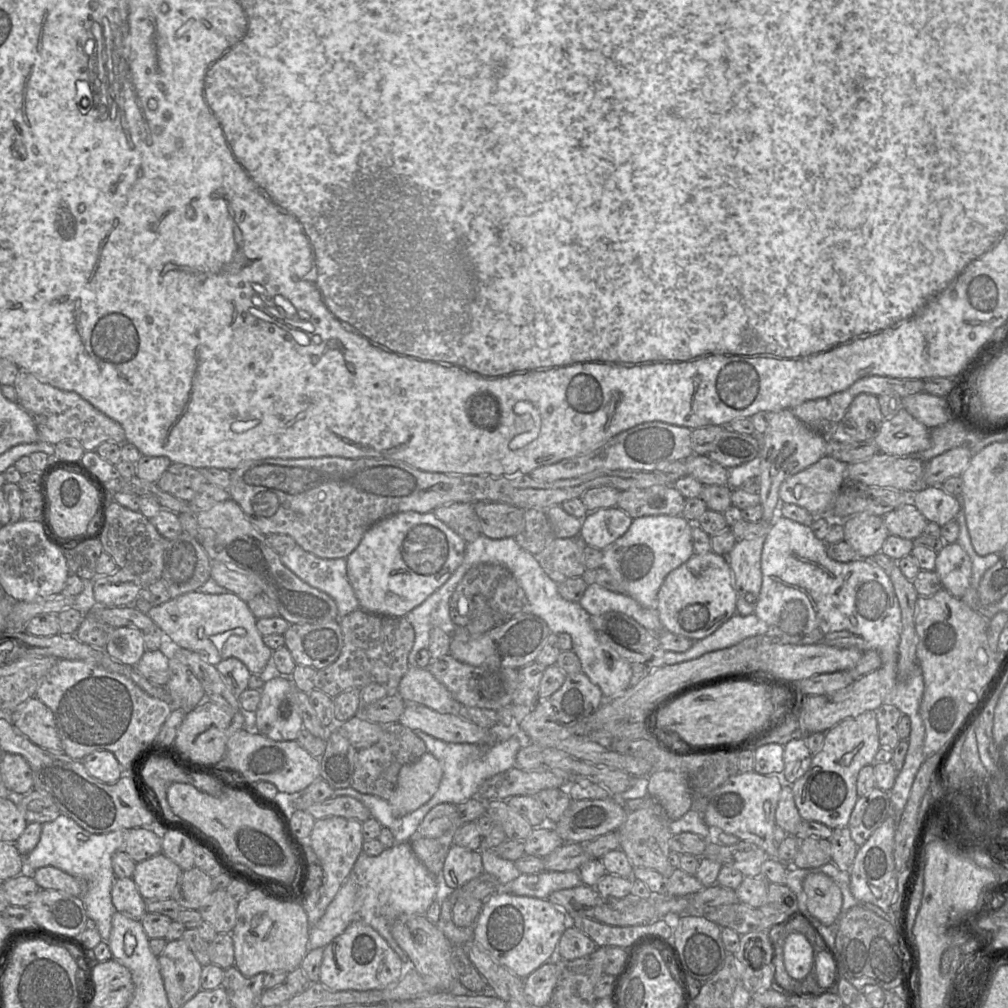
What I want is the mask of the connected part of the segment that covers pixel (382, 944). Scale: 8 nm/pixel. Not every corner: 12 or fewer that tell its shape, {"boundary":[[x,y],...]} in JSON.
{"boundary":[[354,921],[324,948],[320,981],[335,991],[384,989],[402,959]]}

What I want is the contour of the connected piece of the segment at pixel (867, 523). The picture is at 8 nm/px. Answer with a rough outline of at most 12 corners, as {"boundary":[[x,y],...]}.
{"boundary":[[881,516],[843,520],[844,540],[859,558],[881,551],[889,531]]}

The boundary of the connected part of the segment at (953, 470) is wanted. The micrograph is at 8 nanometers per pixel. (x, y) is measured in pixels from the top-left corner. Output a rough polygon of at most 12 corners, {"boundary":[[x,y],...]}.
{"boundary":[[967,447],[925,463],[927,486],[961,476],[972,458]]}

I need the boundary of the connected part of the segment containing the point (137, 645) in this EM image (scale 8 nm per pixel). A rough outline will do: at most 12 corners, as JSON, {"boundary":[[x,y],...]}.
{"boundary":[[113,628],[105,646],[112,658],[135,666],[146,650],[142,632]]}

